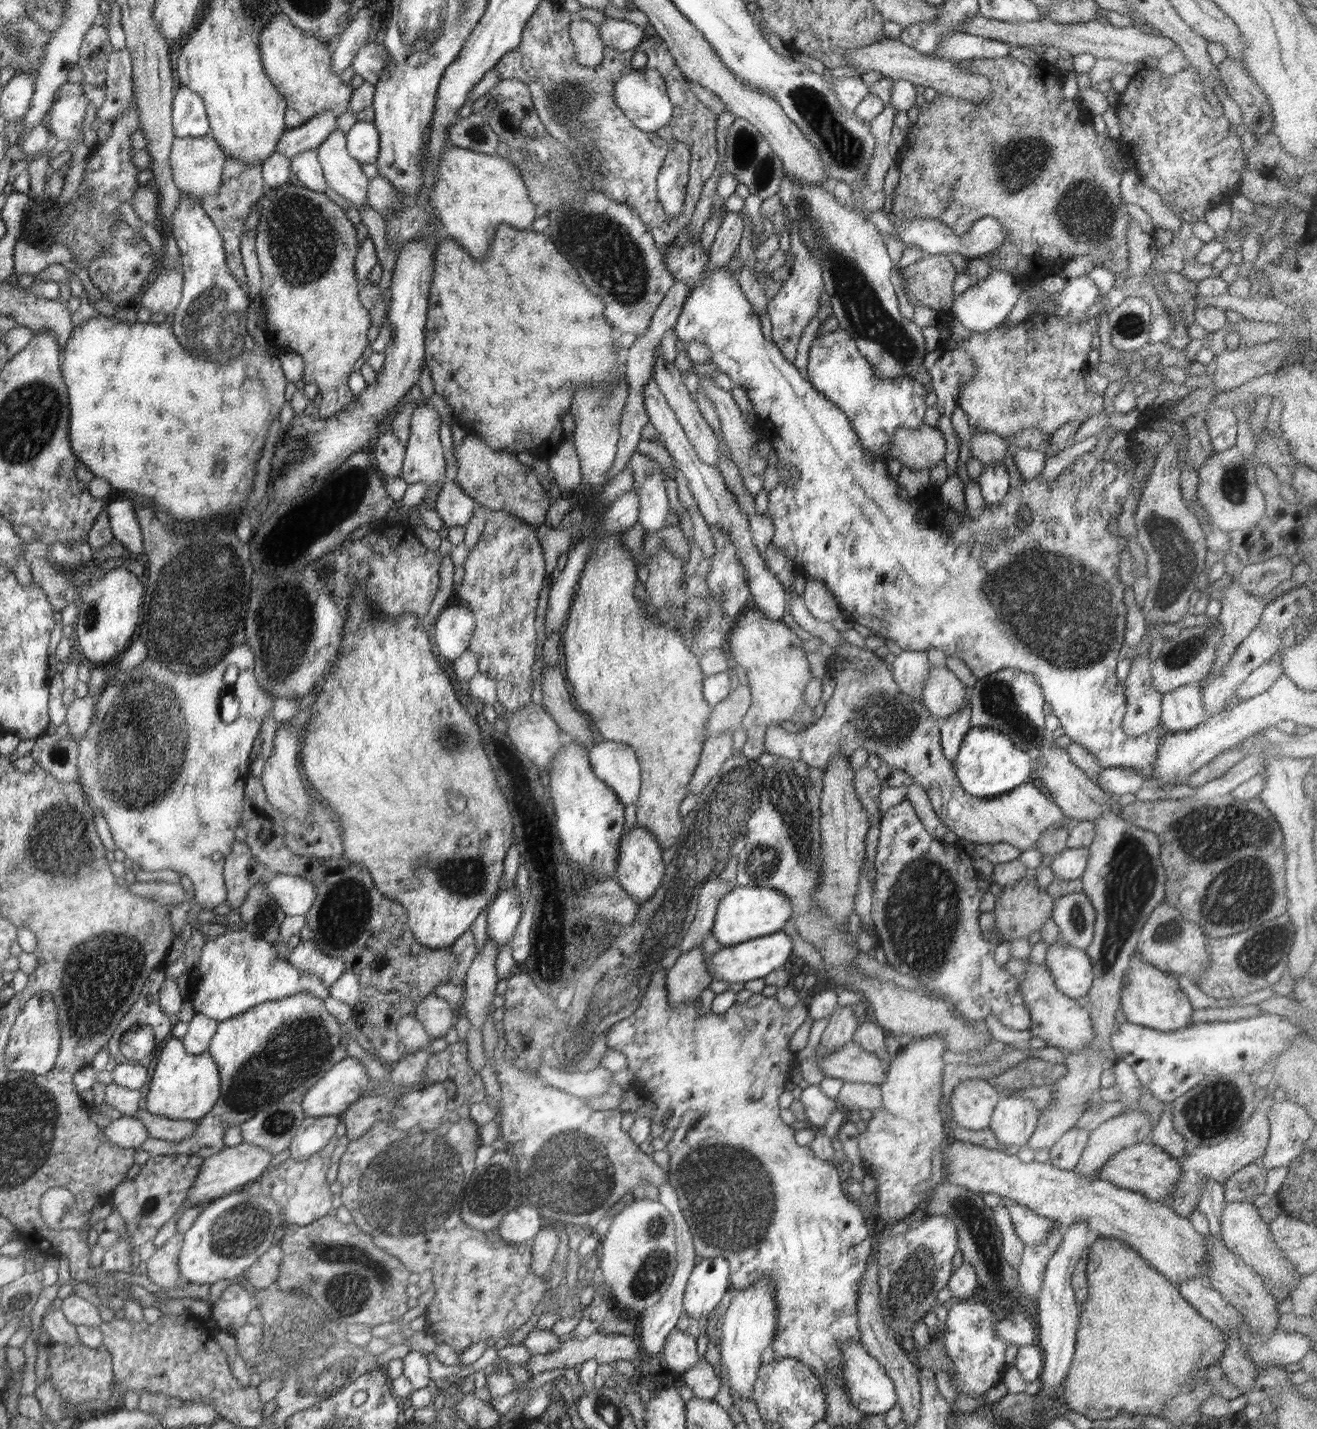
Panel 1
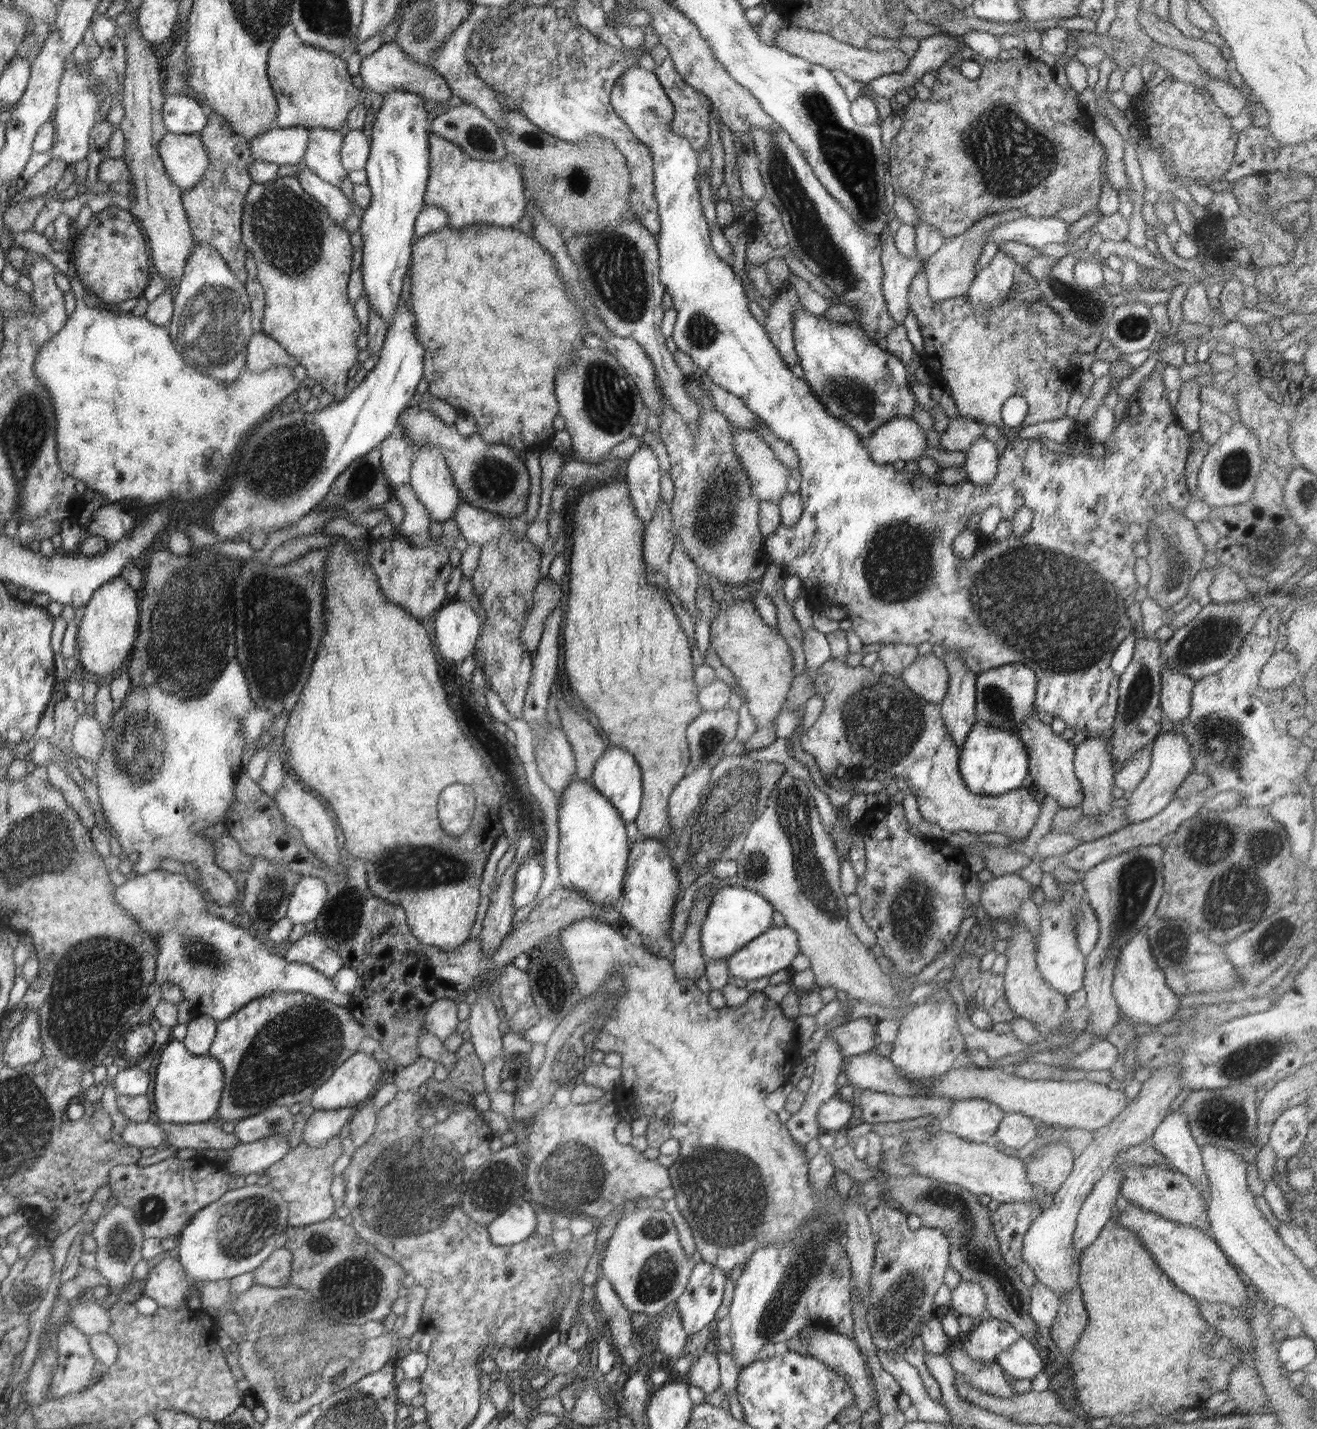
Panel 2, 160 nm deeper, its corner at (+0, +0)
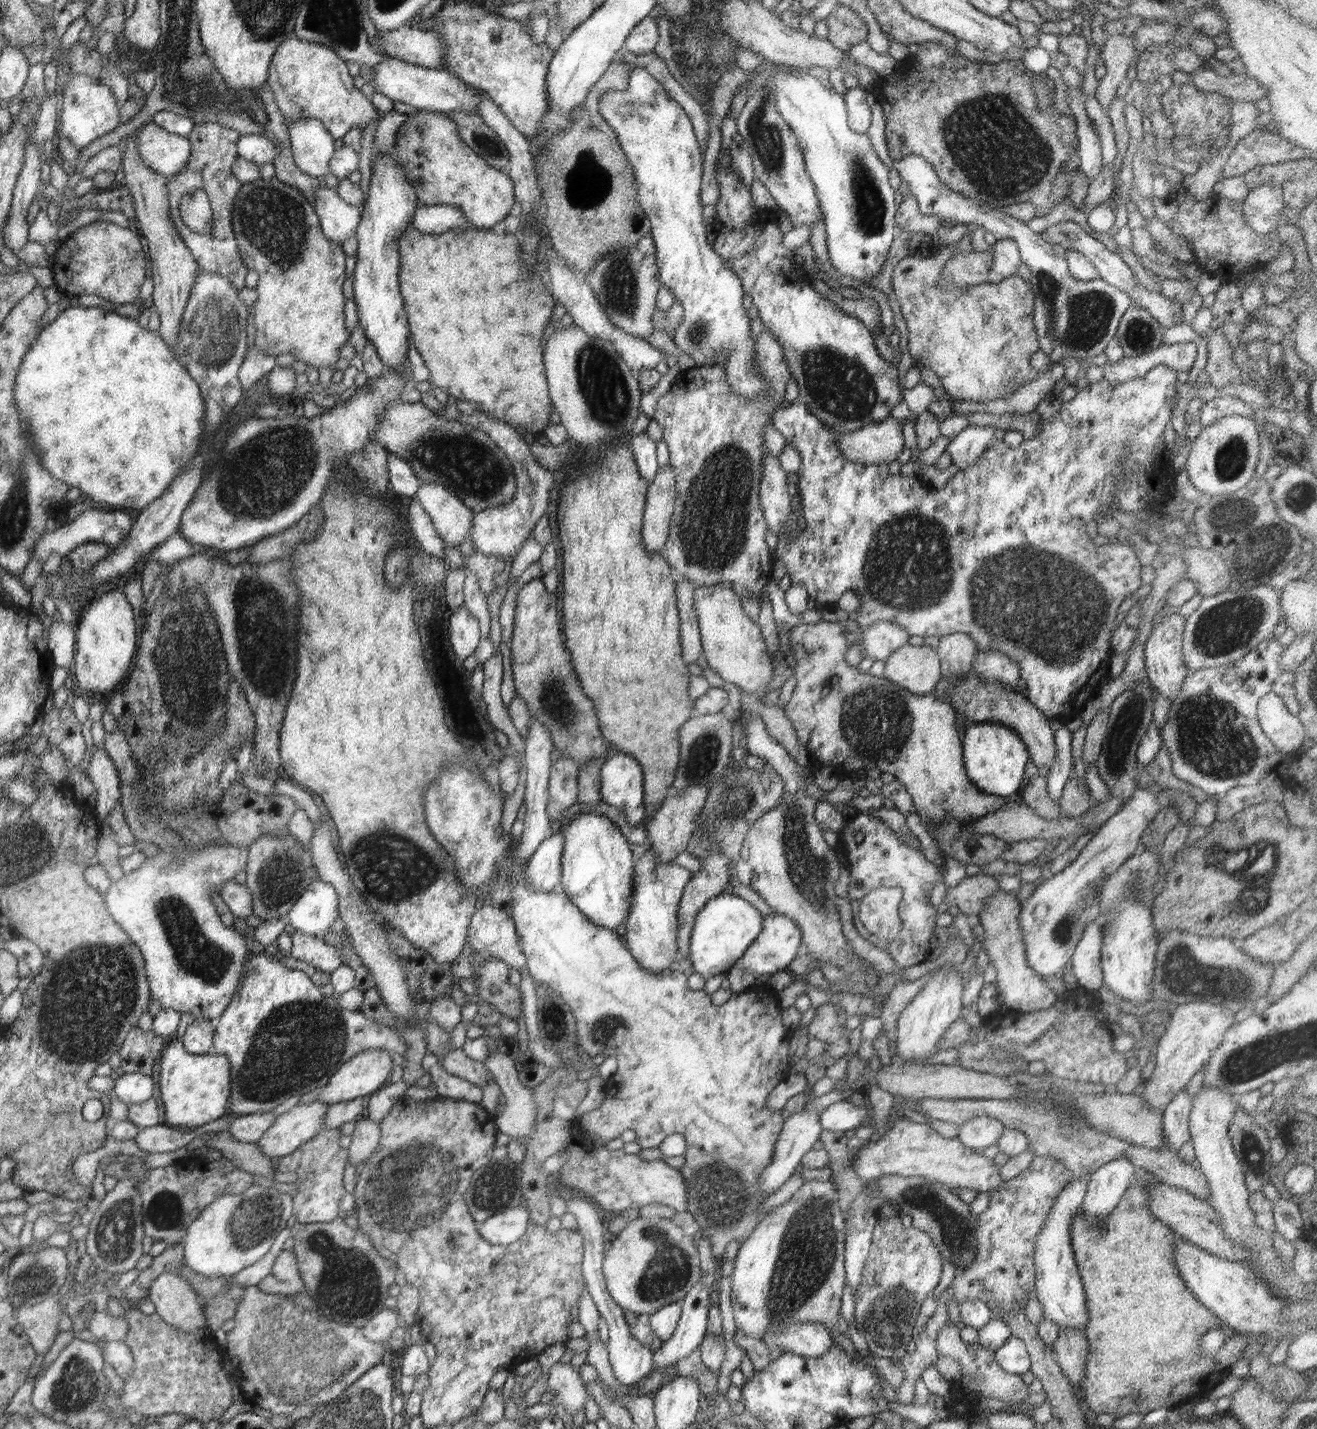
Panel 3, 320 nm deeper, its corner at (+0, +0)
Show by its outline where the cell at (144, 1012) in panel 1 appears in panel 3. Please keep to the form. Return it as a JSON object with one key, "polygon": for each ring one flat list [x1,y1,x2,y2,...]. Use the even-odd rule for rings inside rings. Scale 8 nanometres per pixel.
{"polygon":[[139,1027,133,1028,122,1047,122,1070,125,1073,150,1074,150,1068,154,1068,153,1064,160,1058,160,1052,166,1043,167,1040,156,1036,152,1029,142,1031]]}

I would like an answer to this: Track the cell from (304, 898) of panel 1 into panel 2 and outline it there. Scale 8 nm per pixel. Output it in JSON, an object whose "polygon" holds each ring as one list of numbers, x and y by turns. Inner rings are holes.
{"polygon":[[303,876,289,900,288,917,294,924,315,922,326,907,328,892,321,878]]}

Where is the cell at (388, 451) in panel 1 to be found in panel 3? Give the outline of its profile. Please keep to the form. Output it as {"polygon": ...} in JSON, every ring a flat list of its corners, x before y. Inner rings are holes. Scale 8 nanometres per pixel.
{"polygon":[[388,452,389,486,398,495,415,497,418,489,422,486,421,478,414,474,411,464,403,458]]}

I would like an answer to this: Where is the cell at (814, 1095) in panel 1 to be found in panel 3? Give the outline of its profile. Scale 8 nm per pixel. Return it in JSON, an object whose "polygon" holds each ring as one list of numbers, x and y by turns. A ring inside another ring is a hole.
{"polygon":[[849,1099,826,1107,819,1116,823,1129,842,1133,857,1130,866,1118,868,1118,867,1104,856,1106]]}

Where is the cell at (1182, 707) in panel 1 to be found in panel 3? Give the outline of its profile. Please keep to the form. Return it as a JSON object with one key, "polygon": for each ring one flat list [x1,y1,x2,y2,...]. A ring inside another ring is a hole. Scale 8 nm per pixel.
{"polygon":[[1178,612,1168,614,1162,622,1155,624,1148,641,1144,643,1145,670,1149,684,1160,695,1171,700,1178,696,1178,692,1184,684,1184,678,1190,674,1182,656,1182,633,1184,633,1186,624,1187,617,1180,615]]}

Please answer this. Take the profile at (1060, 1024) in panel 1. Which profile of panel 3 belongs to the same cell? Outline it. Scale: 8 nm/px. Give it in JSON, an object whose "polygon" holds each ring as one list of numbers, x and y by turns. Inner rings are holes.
{"polygon":[[996,892,994,896,985,899,978,915,984,928,984,952,997,970,997,994,1002,1000,1002,1009,1025,1013,1050,1008,1059,996,1048,987,1044,977,1036,974,1027,965,1026,949,1019,929,1021,904,1022,902,1008,892]]}

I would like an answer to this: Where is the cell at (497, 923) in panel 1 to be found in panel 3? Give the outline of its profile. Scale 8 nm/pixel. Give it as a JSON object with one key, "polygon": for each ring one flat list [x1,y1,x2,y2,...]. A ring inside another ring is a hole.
{"polygon":[[556,827,533,852,532,856,528,859,525,870,525,872,528,873,526,882,531,889,536,890,536,892,551,892,554,887,561,885,561,860,564,843,563,831,561,827]]}

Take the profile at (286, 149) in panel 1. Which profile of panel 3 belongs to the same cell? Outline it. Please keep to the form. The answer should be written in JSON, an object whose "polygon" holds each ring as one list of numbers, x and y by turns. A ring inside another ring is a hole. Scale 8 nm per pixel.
{"polygon":[[241,135,237,146,238,157,258,166,272,164,272,160,280,152,280,143,278,141,270,141,270,139,260,135]]}

